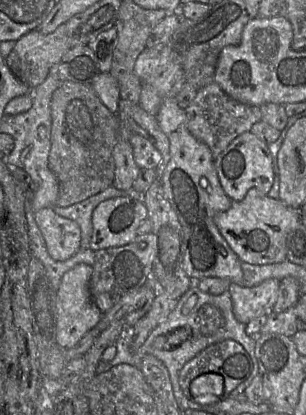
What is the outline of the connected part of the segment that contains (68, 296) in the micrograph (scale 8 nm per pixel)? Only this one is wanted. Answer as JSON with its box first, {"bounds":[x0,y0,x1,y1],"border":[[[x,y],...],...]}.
{"bounds":[56,263,103,349],"border":[[[80,263],[64,273],[61,278],[56,292],[56,343],[64,349],[74,347],[87,332],[97,326],[103,315],[95,305],[89,291],[92,271],[92,266]]]}

